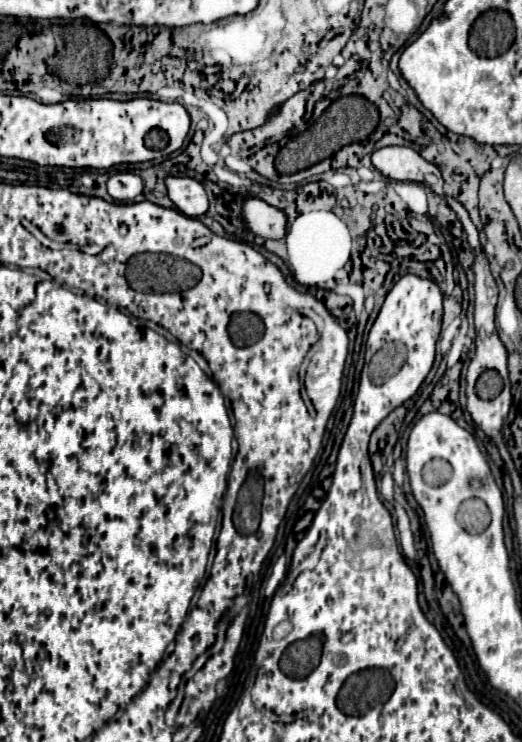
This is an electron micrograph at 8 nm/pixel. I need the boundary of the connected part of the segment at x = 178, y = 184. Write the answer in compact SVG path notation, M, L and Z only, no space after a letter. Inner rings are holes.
M168 175L164 179L168 187L168 195L174 201L174 205L188 217L200 217L208 211L208 197L204 187L190 179L190 177L174 177ZM202 209L202 211L200 211Z

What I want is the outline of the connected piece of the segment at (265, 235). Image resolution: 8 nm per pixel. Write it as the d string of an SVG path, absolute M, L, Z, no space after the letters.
M252 195L244 199L242 215L246 229L262 239L284 239L284 235L288 233L286 213Z

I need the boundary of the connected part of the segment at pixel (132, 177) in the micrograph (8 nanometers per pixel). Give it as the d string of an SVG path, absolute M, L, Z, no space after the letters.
M116 173L108 179L108 193L116 201L132 201L144 191L144 181L136 173Z

